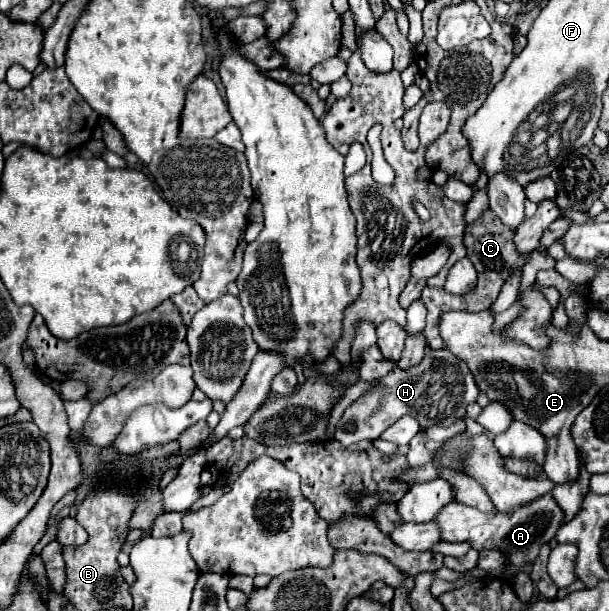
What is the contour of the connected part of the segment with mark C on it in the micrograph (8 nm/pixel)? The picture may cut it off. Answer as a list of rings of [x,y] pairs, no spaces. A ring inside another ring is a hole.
[[[487,208],[475,222],[467,224],[465,228],[465,234],[463,234],[463,244],[467,248],[467,258],[475,264],[477,272],[479,272],[479,282],[477,286],[467,294],[467,296],[445,296],[443,288],[425,288],[423,290],[423,296],[421,300],[425,302],[427,306],[427,326],[425,326],[425,338],[427,338],[427,344],[429,348],[437,350],[437,348],[443,348],[441,344],[441,336],[437,332],[437,316],[445,310],[445,308],[457,308],[457,310],[467,310],[467,312],[481,312],[481,310],[487,310],[499,296],[499,290],[501,286],[505,284],[505,280],[509,278],[509,274],[515,270],[515,268],[521,268],[525,264],[525,260],[529,256],[523,256],[515,250],[515,244],[513,244],[513,234],[515,232],[509,232],[509,228],[505,228],[497,216]]]

